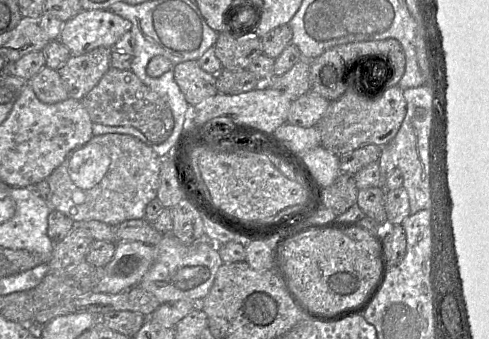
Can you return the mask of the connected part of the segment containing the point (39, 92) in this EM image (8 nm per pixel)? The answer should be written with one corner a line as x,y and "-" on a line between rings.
44,66
28,81
37,98
46,104
53,104
69,98
65,84
58,70

